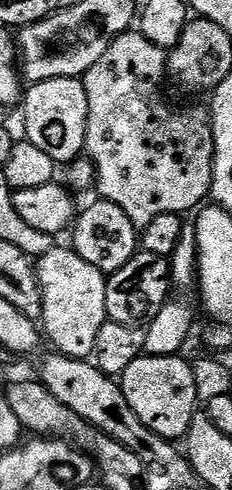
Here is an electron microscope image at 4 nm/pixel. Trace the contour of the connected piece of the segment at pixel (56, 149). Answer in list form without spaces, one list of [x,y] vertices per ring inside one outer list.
[[[55,77],[51,81],[39,81],[24,92],[25,135],[35,149],[43,149],[54,164],[68,165],[85,151],[85,134],[89,120],[87,89],[80,78]]]

